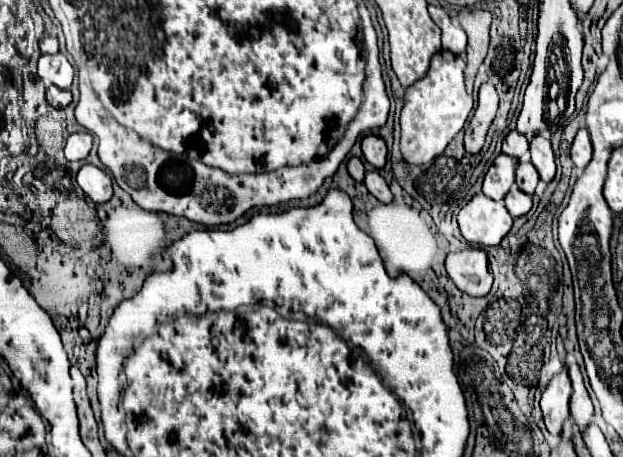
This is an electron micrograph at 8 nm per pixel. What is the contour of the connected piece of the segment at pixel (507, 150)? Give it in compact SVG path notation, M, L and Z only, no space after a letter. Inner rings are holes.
M510 131L506 137L504 137L504 143L502 143L502 153L504 155L510 155L514 159L524 159L528 155L528 141L526 137L516 131Z

